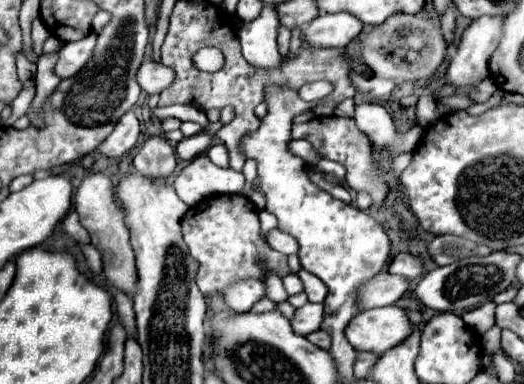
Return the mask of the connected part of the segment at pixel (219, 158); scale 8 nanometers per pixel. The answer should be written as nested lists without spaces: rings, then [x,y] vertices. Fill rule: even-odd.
[[[212,146],[212,148],[206,152],[206,156],[208,156],[216,166],[220,166],[220,168],[228,168],[228,166],[230,166],[228,150],[222,148],[222,146]]]

